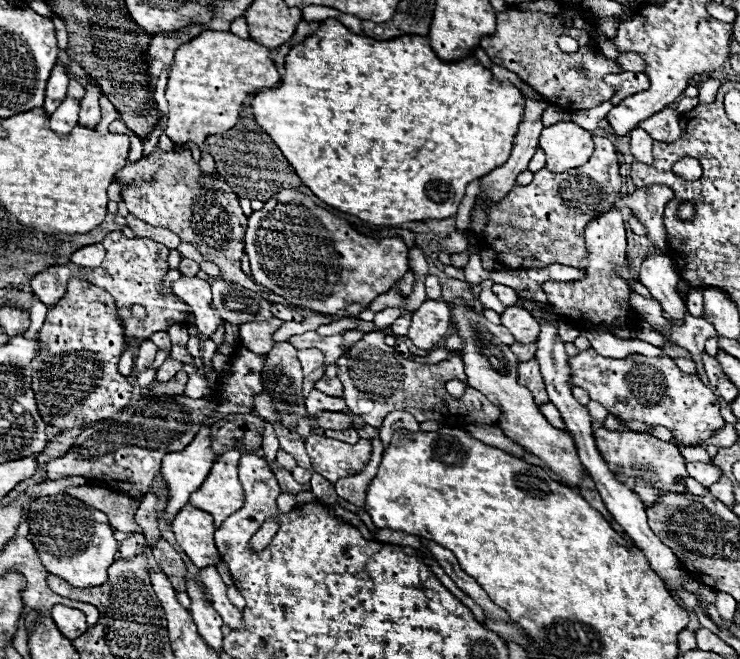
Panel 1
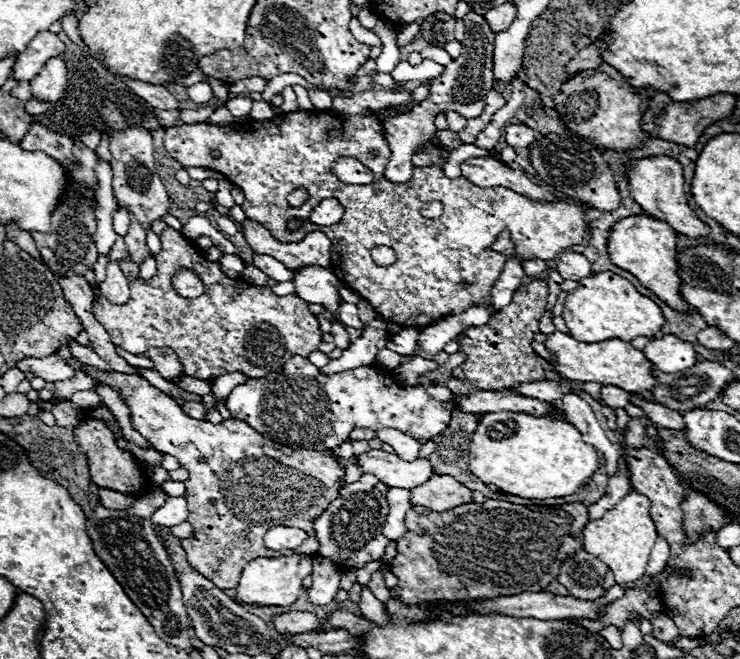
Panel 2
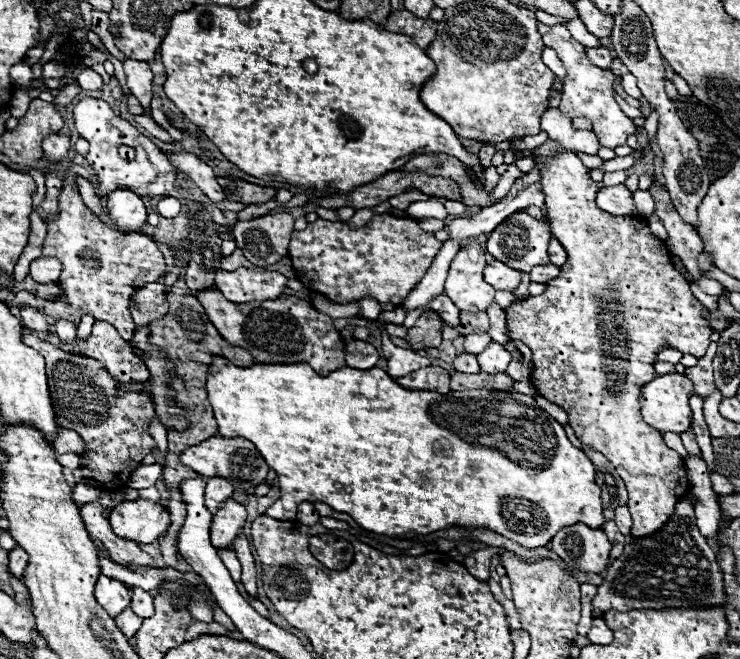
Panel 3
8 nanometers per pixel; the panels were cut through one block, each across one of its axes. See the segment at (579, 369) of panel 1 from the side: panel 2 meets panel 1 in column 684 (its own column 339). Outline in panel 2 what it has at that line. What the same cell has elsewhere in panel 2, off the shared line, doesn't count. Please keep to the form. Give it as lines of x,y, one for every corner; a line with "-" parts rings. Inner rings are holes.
294,356
280,372
270,372
262,378
248,380
246,384
236,386
230,396
226,398
226,408
232,412
232,418
242,418
250,422
254,430
258,430
264,438
270,438
282,446
298,446
308,450
332,450
344,440
348,440
354,428
394,428
412,438
434,438
442,430
446,430
452,418
452,392
444,386
416,386
416,388
402,388
398,386
390,372
378,366
360,366
354,370
344,370
340,374
322,376
314,364
308,362
304,356

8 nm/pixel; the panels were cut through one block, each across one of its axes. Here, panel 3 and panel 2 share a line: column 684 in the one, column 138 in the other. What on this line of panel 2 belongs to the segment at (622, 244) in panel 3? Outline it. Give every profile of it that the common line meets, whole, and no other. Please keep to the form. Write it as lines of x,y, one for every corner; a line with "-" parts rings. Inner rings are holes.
168,228
168,230
162,234
162,250
160,250
160,254
156,256
156,262
158,262
158,274
156,274
150,282
144,282
144,280
140,280
140,278
136,278
134,282
130,282
132,298
130,298
128,304
118,306
118,304
108,302
108,300
102,298
102,296
94,300
94,308
92,308
92,310
94,310
94,318
98,318
98,322
102,322
104,330
112,336
114,344
122,346
126,352
130,352
130,354
140,354
140,352
146,352
146,350
150,350
150,348
172,348
172,350
180,356
186,376
194,376
194,378
202,378
202,380
208,380
208,382
210,382
210,380
214,380
216,376
222,376
222,374
226,374
226,372
244,372
248,378
262,378
262,376
266,376
268,372
276,372
278,368
282,368
282,366
288,362
288,358
292,358
290,354
294,354
294,356
308,356
310,352
318,350
318,344
320,344
320,340
322,340
322,332
320,332
320,326
318,326
316,316
308,310
308,304
302,302
302,298
298,298
298,296
294,296
294,294
276,296
276,294
272,294
270,286
250,286
248,282
242,282
242,278
234,278
234,280
228,278
228,276
220,270
220,266
218,266
216,262
206,260
206,258
196,250
196,246
192,246
186,238
182,238
182,234
178,234
174,228
-
182,268
194,270
196,276
202,280
204,292
202,292
198,298
172,296
172,276
174,276
176,272
180,272
-
84,416
82,422
76,426
76,442
80,444
80,448
86,452
88,462
90,462
90,478
94,484
98,484
100,488
110,488
110,490
118,490
118,492
130,492
130,494
140,494
140,488
148,488
148,480
142,478
140,468
132,462
130,454
124,454
112,438
112,432
98,420
92,420
90,416

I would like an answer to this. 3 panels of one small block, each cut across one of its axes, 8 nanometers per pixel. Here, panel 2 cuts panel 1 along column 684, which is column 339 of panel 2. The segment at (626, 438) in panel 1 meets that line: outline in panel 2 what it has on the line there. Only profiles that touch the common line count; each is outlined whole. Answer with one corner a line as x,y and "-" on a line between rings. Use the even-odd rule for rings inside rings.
76,358
68,362
74,370
82,368
86,370
94,380
104,380
106,384
114,386
132,412
132,426
160,452
170,454
178,458
180,466
188,470
190,478
186,484
186,504
188,504
188,522
192,524
196,532
196,540
182,540
182,548
186,550
188,562
192,568
196,568
202,576
210,578
218,588
234,588
240,580
242,570
252,562
254,558
274,558
276,552
264,546
264,534
272,526
292,526
300,528
308,534
308,540
304,540
298,548
292,552
296,554
308,554
314,556
318,552
318,540
314,536
314,518
322,516
326,506
336,498
340,490
340,480
344,478
344,468
340,468
340,462
332,458
326,452
316,450
294,450
288,446
280,446
272,440
266,440
262,434
258,434
252,426
248,426
244,420
224,420
220,424
204,422
188,418
182,408
164,392
154,388
148,380
144,380
138,374
106,374
94,368
84,366

